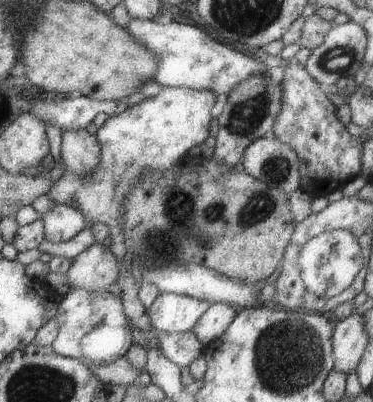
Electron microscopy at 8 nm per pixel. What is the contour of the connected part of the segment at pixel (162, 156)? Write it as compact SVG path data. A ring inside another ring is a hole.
M164 86L155 97L142 99L142 102L124 109L119 115L106 119L95 136L100 145L100 164L87 177L71 175L59 160L57 163L64 171L46 193L57 204L68 204L75 200L76 209L86 220L108 226L111 239L108 249L119 264L116 282L121 285L119 297L124 314L130 321L131 328L145 338L150 348L159 349L159 344L153 334L147 309L138 300L139 287L134 283L131 273L124 268L127 246L121 231L123 200L143 168L166 170L183 157L187 150L209 137L209 124L213 119L211 112L216 101L221 99L209 90Z

